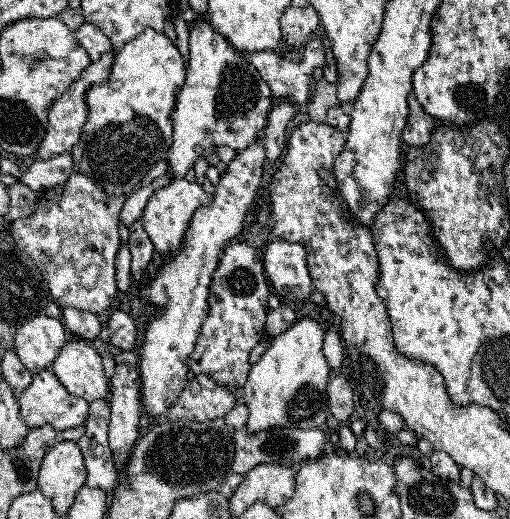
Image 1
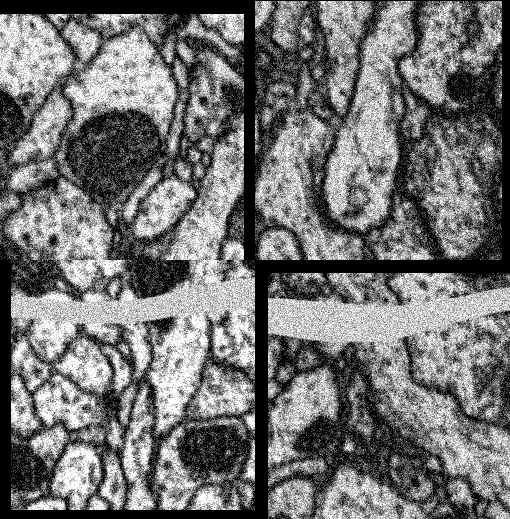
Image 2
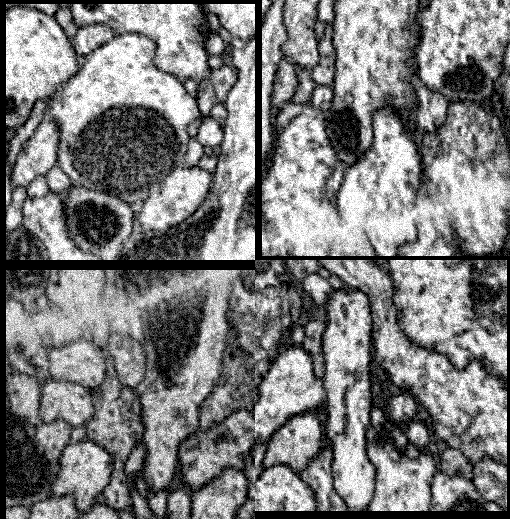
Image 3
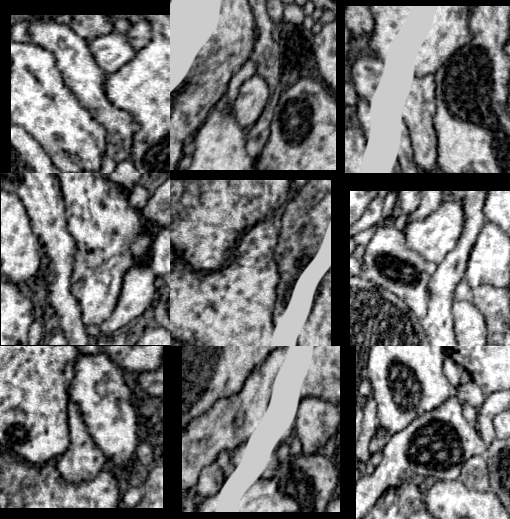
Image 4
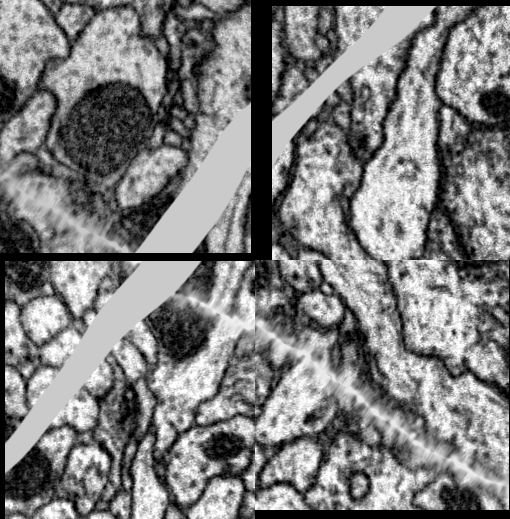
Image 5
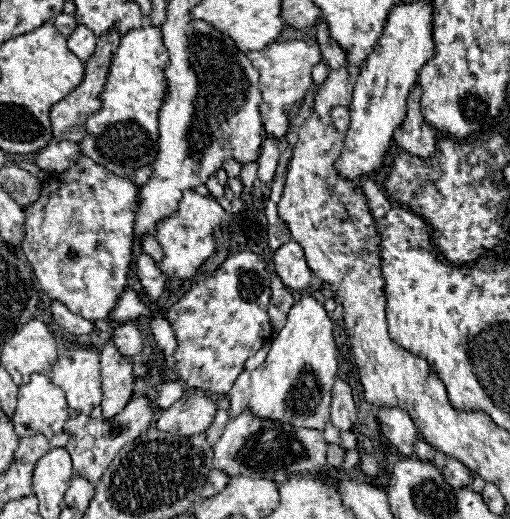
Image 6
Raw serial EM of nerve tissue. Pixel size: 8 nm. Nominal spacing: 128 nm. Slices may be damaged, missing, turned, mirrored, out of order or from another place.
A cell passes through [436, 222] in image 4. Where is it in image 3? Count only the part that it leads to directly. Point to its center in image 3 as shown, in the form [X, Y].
[82, 363]

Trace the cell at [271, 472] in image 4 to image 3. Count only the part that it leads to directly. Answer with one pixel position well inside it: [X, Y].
[453, 461]

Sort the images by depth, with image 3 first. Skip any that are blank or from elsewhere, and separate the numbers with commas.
3, 5, 2, 1, 6, 4

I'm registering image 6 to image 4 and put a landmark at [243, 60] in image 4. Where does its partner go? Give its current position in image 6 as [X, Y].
[299, 231]

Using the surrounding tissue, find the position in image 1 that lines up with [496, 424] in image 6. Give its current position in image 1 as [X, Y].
[487, 423]

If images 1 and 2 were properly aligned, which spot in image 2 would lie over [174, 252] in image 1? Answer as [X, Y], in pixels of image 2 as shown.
[162, 255]

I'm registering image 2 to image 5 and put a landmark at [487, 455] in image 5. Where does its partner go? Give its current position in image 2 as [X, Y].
[507, 493]

